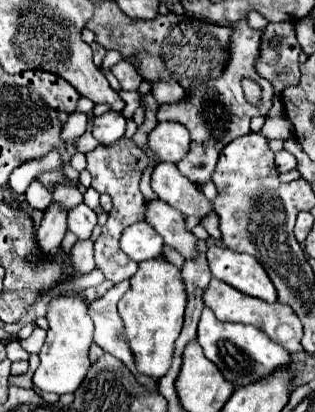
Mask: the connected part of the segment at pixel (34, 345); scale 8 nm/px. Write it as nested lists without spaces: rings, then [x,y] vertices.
[[[37,327],[37,329],[31,333],[29,339],[23,339],[23,341],[21,341],[21,347],[23,347],[27,353],[39,353],[43,341],[45,341],[45,331]]]

